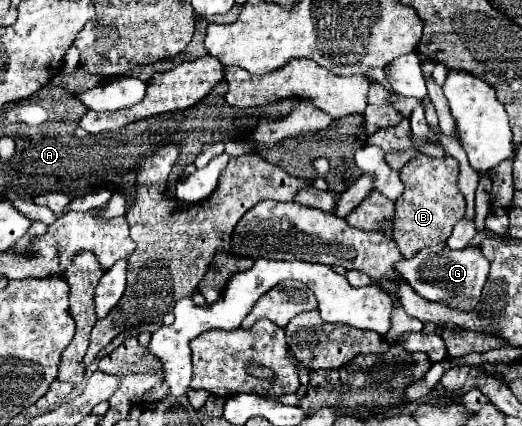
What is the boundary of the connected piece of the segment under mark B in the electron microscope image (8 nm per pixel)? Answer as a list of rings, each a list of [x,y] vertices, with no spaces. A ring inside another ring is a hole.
[[[424,154],[414,156],[402,170],[400,178],[406,184],[404,194],[396,202],[394,242],[404,258],[412,258],[418,250],[434,244],[444,244],[454,224],[464,216],[464,196],[458,188],[460,164],[452,156],[430,158]]]

